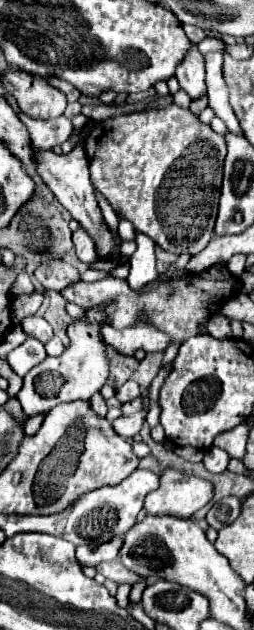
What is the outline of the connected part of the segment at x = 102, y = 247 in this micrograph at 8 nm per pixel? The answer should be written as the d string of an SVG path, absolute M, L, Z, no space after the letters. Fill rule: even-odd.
M78 144L70 154L56 154L56 152L44 152L44 150L36 150L36 172L38 176L46 182L46 186L52 190L52 194L58 198L58 202L72 214L74 220L80 222L80 226L88 232L88 236L94 240L96 244L96 254L100 260L110 260L116 264L126 264L128 258L118 250L120 242L112 236L102 210L98 206L94 188L90 184L90 172L88 172L88 162L86 162L86 154L82 150L82 144Z

